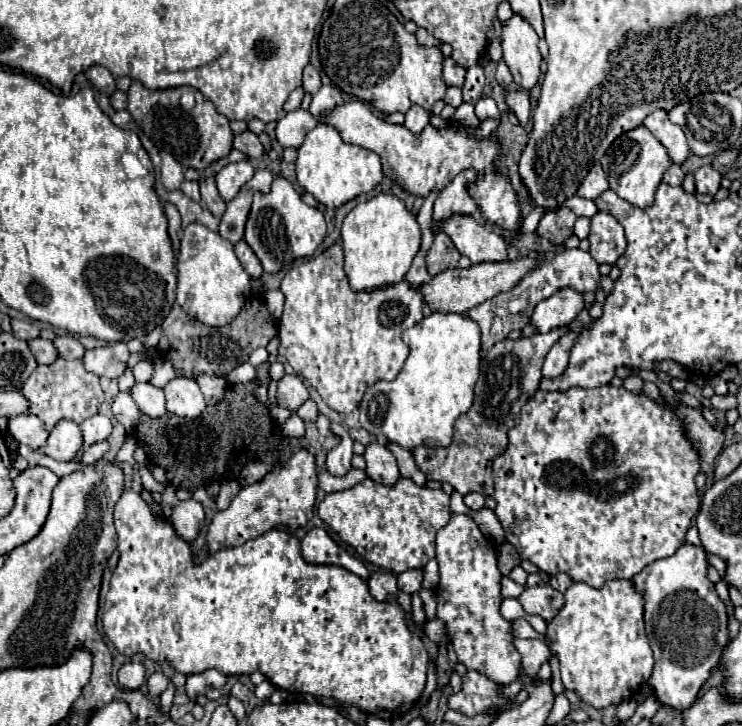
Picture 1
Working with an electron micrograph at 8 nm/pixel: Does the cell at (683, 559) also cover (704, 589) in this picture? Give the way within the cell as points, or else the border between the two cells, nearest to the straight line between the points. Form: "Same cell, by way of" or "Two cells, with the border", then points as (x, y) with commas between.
Same cell, by way of (697, 582)

